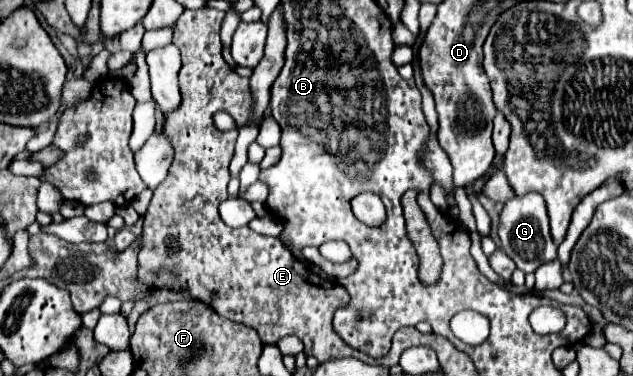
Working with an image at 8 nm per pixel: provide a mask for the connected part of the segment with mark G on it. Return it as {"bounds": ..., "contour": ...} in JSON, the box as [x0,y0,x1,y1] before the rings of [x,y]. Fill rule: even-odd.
{"bounds":[498,192,556,272],"contour":[[[532,192],[524,198],[512,198],[504,204],[500,214],[500,228],[498,236],[502,240],[502,250],[516,262],[516,268],[522,272],[534,272],[544,262],[552,262],[556,258],[556,244],[552,242],[546,202],[540,194]]]}

